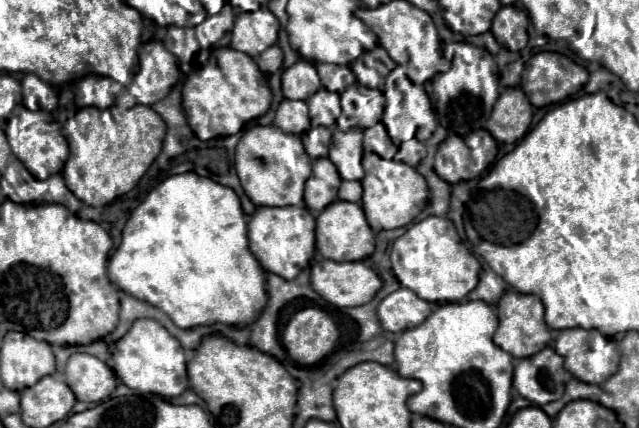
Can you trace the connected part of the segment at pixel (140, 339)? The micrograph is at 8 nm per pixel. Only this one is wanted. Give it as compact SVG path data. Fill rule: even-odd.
M136 320L132 324L126 336L116 342L110 366L128 388L144 394L174 398L188 388L186 354L180 342L160 322L154 320Z

